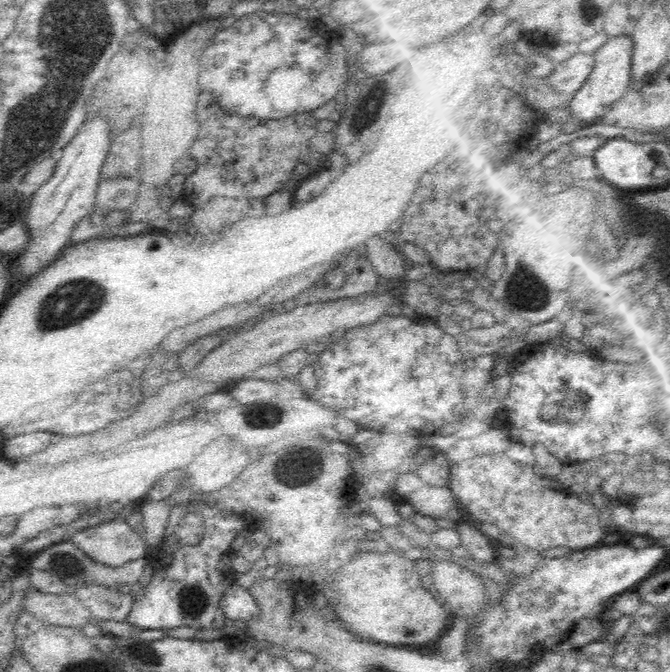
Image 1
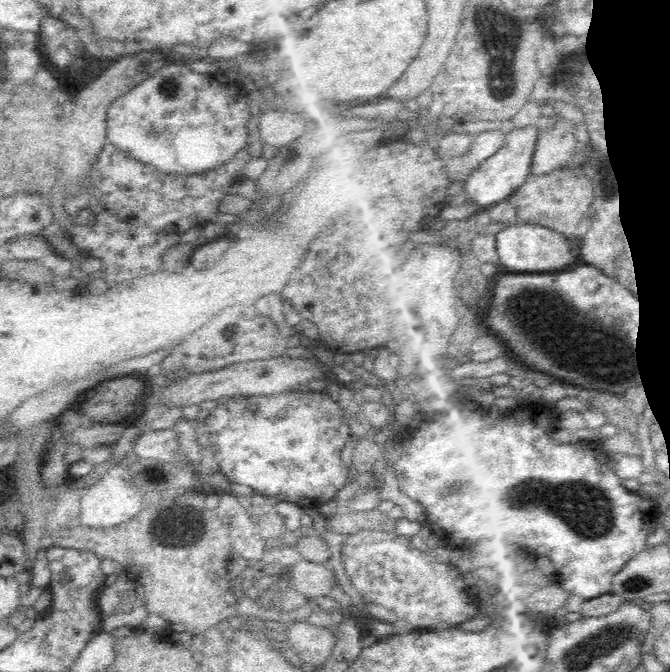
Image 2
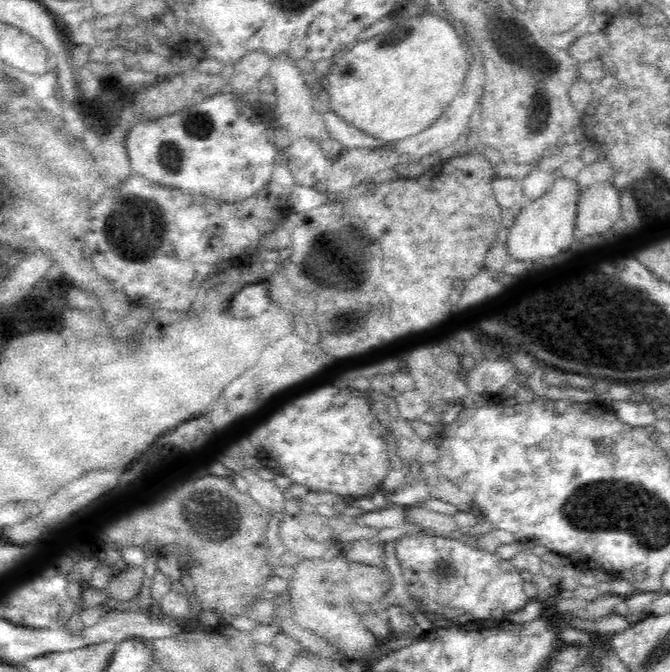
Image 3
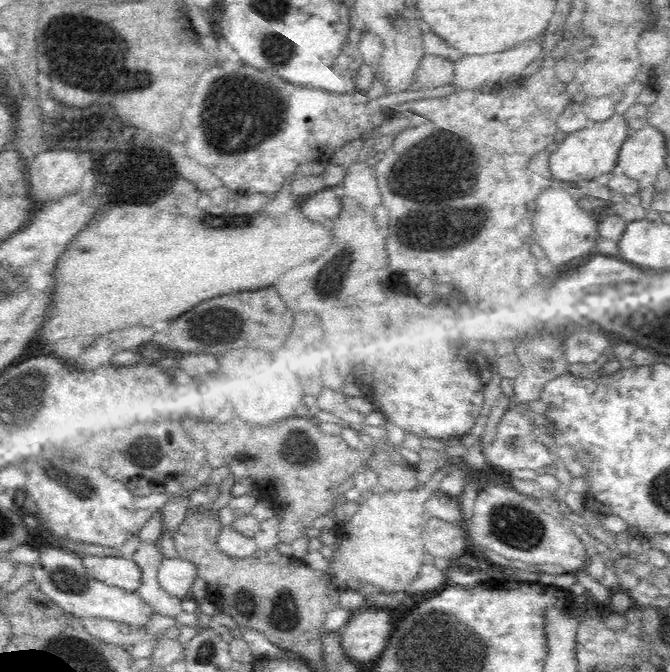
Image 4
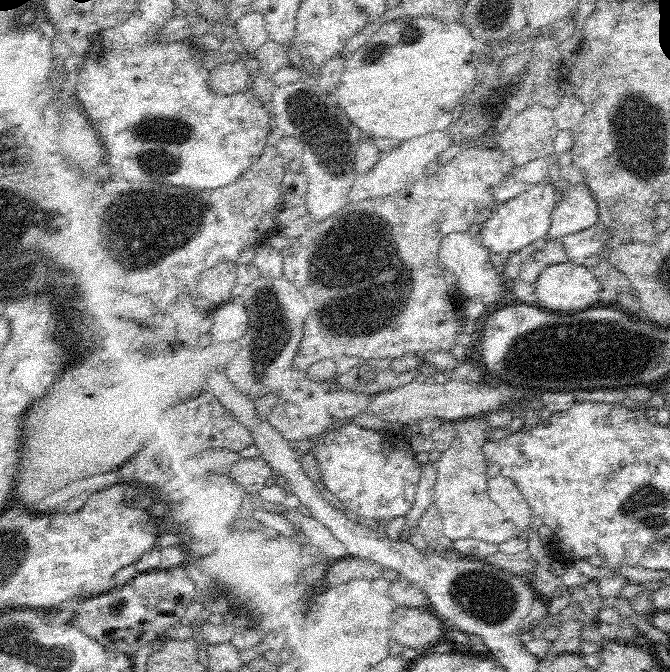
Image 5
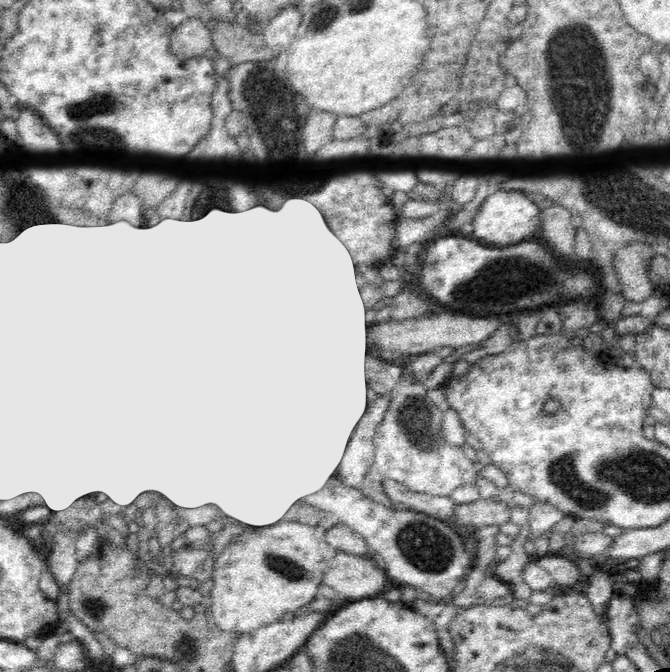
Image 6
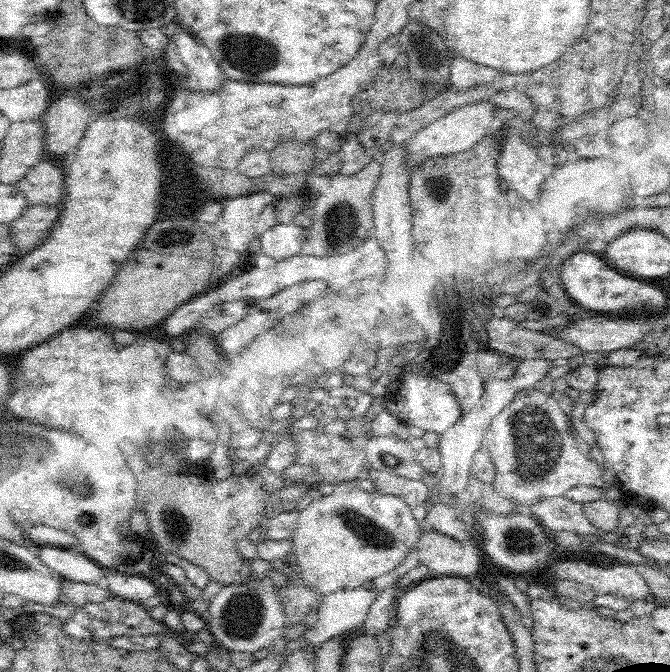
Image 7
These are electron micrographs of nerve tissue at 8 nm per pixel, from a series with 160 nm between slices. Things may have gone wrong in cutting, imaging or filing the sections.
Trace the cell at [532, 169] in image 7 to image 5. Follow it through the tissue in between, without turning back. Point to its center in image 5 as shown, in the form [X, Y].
[477, 280]

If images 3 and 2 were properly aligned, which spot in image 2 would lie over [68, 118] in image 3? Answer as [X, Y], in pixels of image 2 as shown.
[41, 77]

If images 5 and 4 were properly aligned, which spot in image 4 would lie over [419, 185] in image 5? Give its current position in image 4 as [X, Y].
[485, 101]

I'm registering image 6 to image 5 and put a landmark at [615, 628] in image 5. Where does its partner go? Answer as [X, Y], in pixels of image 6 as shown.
[551, 577]

